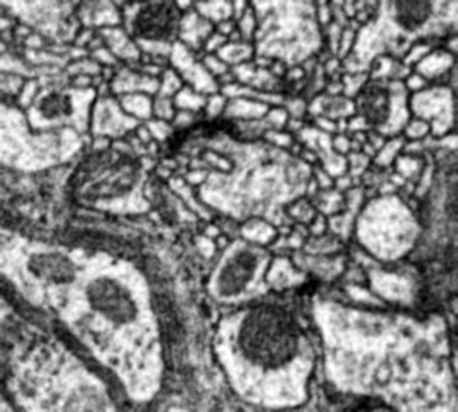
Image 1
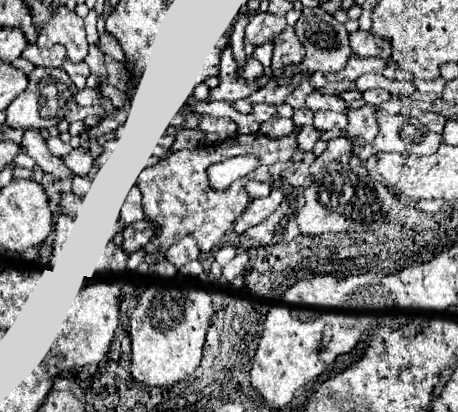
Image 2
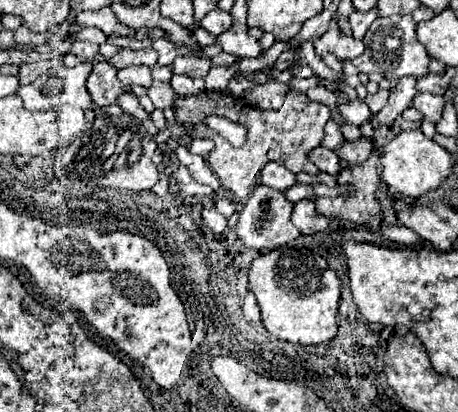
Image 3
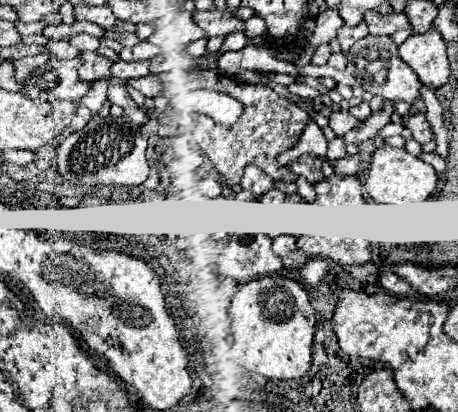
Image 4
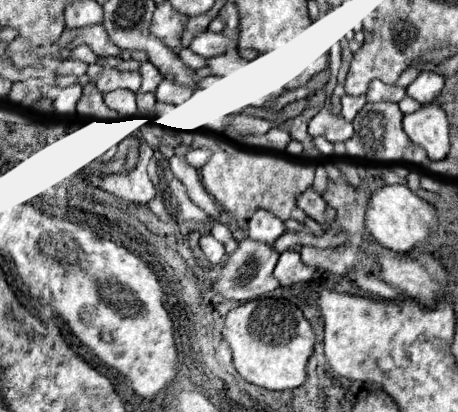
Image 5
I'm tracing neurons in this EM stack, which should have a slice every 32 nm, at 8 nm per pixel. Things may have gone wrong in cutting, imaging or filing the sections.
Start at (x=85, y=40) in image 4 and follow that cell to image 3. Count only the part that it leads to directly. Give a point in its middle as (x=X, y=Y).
(x=89, y=51)

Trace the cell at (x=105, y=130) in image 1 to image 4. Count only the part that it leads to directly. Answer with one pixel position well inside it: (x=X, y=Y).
(x=94, y=67)

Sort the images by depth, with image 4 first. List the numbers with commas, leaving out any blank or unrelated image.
4, 2, 3, 5, 1

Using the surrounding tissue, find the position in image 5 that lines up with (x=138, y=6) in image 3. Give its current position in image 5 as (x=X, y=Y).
(x=127, y=26)

